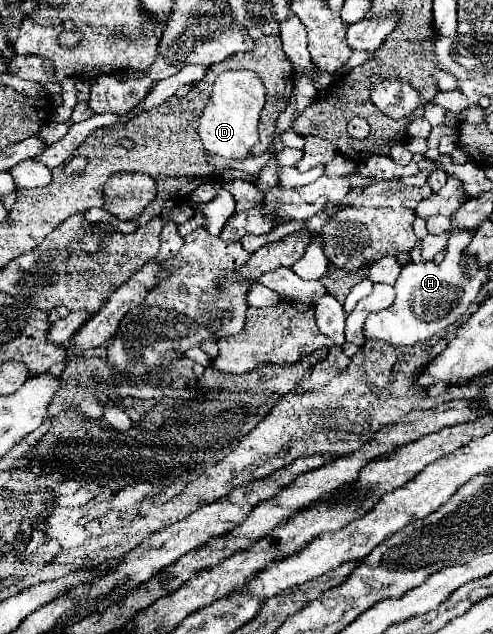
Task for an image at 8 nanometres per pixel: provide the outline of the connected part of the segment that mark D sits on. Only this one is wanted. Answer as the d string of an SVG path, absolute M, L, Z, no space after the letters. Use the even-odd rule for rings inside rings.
M227 71L221 73L213 85L209 103L203 109L203 115L197 119L197 135L203 141L203 147L209 153L223 155L227 159L249 159L253 145L259 141L257 121L265 103L265 93L261 81L251 71Z

